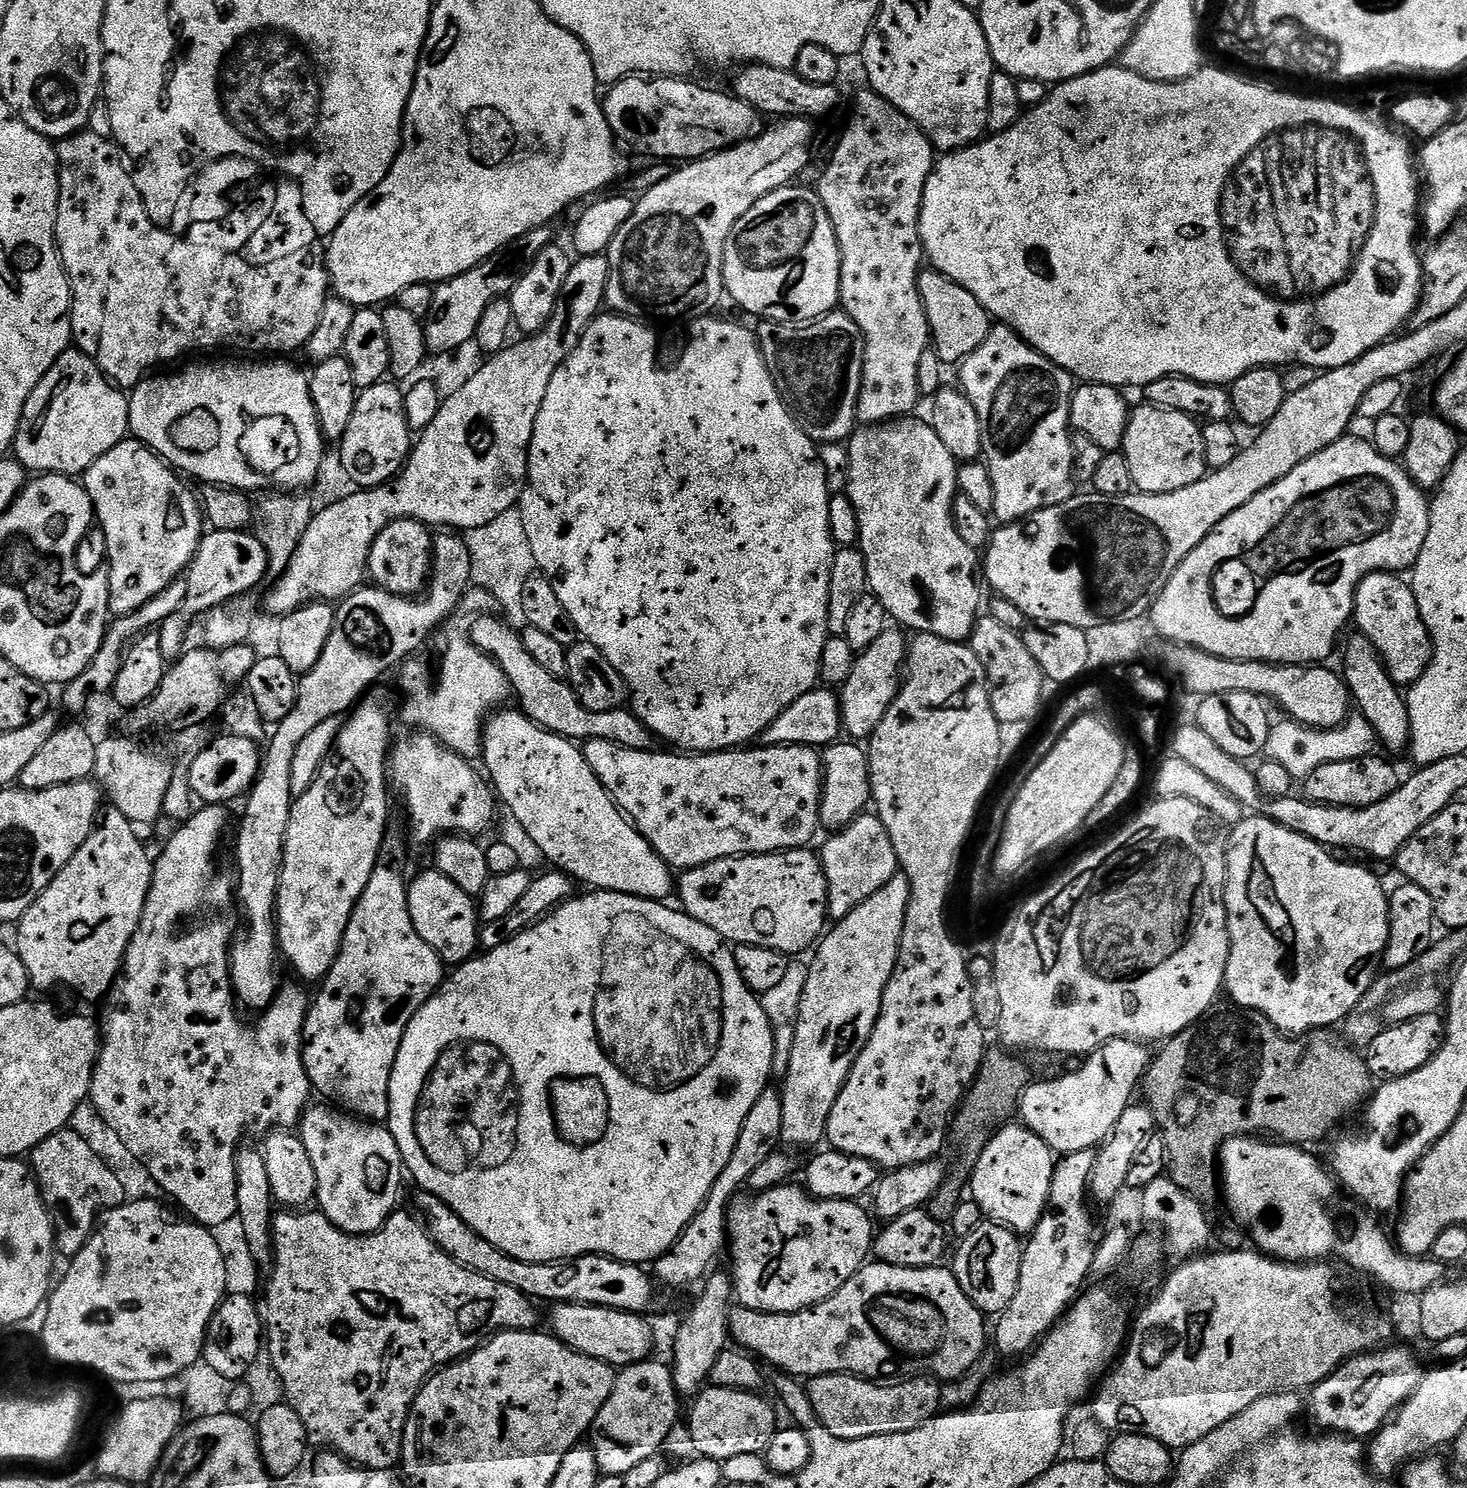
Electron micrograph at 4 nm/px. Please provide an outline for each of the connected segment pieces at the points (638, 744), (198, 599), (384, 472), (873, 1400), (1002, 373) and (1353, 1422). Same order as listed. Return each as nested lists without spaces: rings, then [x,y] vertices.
[[[480,616],[470,624],[470,633],[474,646],[485,655],[491,656],[505,672],[515,699],[520,699],[519,707],[524,715],[539,724],[544,731],[557,732],[559,736],[573,742],[609,740],[639,752],[650,752],[657,747],[656,740],[648,729],[651,727],[637,716],[635,711],[622,707],[605,712],[591,712],[584,707],[584,703],[576,697],[576,691],[571,684],[559,676],[550,674],[550,670],[545,670],[544,667],[538,666],[538,662],[534,662],[530,650],[526,650],[523,635],[513,628],[507,619]]]
[[[208,530],[200,537],[200,545],[194,554],[191,564],[186,569],[186,600],[181,611],[173,614],[172,617],[166,618],[163,624],[158,628],[160,634],[160,652],[164,655],[165,661],[175,662],[180,659],[185,651],[184,635],[188,632],[188,623],[191,622],[192,616],[203,617],[212,611],[213,608],[223,608],[239,601],[243,592],[252,592],[264,580],[264,575],[269,575],[268,552],[264,549],[264,544],[259,535],[245,530]]]
[[[388,383],[371,384],[357,395],[354,414],[350,418],[344,439],[338,444],[342,465],[346,466],[350,477],[360,490],[387,485],[403,469],[414,447],[414,430],[408,425],[408,415],[404,409],[404,392],[399,383]]]
[[[831,1372],[825,1376],[814,1376],[807,1381],[807,1392],[813,1404],[814,1414],[821,1420],[822,1426],[834,1434],[839,1440],[857,1440],[858,1438],[874,1438],[886,1434],[902,1434],[906,1430],[914,1430],[932,1419],[941,1411],[941,1385],[932,1378],[904,1378],[899,1382],[877,1382],[865,1380],[863,1376],[849,1376],[842,1372]]]
[[[1000,322],[988,332],[986,342],[960,361],[959,387],[968,395],[978,418],[982,422],[982,456],[994,482],[994,506],[992,512],[1000,522],[1023,520],[1032,512],[1066,502],[1074,494],[1072,475],[1072,419],[1070,402],[1074,391],[1074,377],[1065,368],[1058,367],[1032,345],[1027,344]]]
[[[1392,1346],[1350,1357],[1338,1370],[1334,1370],[1334,1374],[1330,1374],[1321,1384],[1311,1389],[1309,1396],[1312,1397],[1306,1400],[1306,1404],[1307,1407],[1308,1404],[1312,1407],[1312,1420],[1320,1427],[1317,1429],[1321,1433],[1343,1434],[1349,1438],[1372,1438],[1380,1431],[1385,1421],[1411,1398],[1422,1377],[1420,1364],[1410,1349],[1388,1347]]]

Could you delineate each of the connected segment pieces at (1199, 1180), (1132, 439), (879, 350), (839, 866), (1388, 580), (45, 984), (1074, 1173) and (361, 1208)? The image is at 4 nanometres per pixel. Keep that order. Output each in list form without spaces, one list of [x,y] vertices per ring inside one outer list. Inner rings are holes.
[[[1227,1006],[1228,1008],[1213,1007],[1202,1017],[1201,1020],[1194,1021],[1186,1030],[1179,1032],[1163,1045],[1160,1053],[1151,1057],[1148,1071],[1145,1072],[1142,1081],[1142,1096],[1146,1099],[1146,1107],[1152,1111],[1156,1119],[1156,1127],[1159,1135],[1164,1141],[1167,1168],[1166,1176],[1174,1182],[1175,1186],[1180,1186],[1186,1194],[1199,1202],[1217,1199],[1218,1196],[1218,1157],[1220,1147],[1228,1140],[1236,1136],[1254,1136],[1264,1138],[1275,1138],[1282,1144],[1294,1144],[1297,1146],[1312,1146],[1319,1140],[1324,1140],[1332,1132],[1332,1127],[1339,1120],[1347,1118],[1351,1112],[1359,1113],[1365,1107],[1366,1101],[1374,1092],[1374,1077],[1368,1069],[1368,1061],[1357,1049],[1346,1046],[1345,1041],[1339,1035],[1335,1036],[1335,1031],[1326,1028],[1317,1028],[1315,1032],[1306,1032],[1303,1036],[1295,1038],[1282,1034],[1269,1020],[1262,1014],[1258,1014],[1253,1008],[1238,1008]]]
[[[1144,402],[1141,405],[1140,412],[1133,411],[1131,413],[1122,449],[1126,462],[1130,462],[1133,485],[1144,494],[1173,492],[1178,490],[1182,484],[1193,484],[1196,479],[1205,475],[1204,437],[1198,434],[1197,421],[1181,412],[1158,410],[1155,404]]]
[[[865,90],[852,104],[852,117],[832,152],[828,169],[820,176],[818,195],[830,214],[840,247],[839,307],[858,326],[864,336],[864,377],[856,403],[857,417],[865,425],[891,422],[907,417],[922,400],[918,386],[918,362],[930,347],[928,315],[918,282],[925,259],[920,240],[920,211],[924,205],[924,187],[934,167],[934,145],[914,121],[906,118],[877,92]]]
[[[875,814],[859,816],[854,822],[850,822],[850,826],[846,826],[840,832],[831,833],[827,839],[824,849],[819,849],[818,855],[820,865],[824,867],[826,874],[828,915],[833,921],[837,921],[846,918],[846,914],[850,914],[850,910],[854,910],[854,906],[862,906],[862,902],[866,902],[866,898],[870,898],[870,894],[882,890],[882,886],[886,886],[886,882],[890,882],[890,878],[897,876],[898,865],[894,842],[890,842],[890,834],[886,830],[886,826]]]
[[[1374,570],[1365,576],[1362,583],[1356,587],[1356,607],[1354,609],[1354,624],[1357,624],[1359,635],[1370,638],[1374,650],[1384,659],[1390,678],[1398,686],[1411,686],[1428,669],[1432,661],[1432,639],[1428,628],[1422,622],[1422,614],[1418,610],[1418,602],[1412,593],[1411,583],[1407,579],[1399,580],[1399,575],[1388,570]]]
[[[113,806],[105,807],[86,842],[19,920],[17,928],[20,929],[16,932],[14,950],[20,956],[22,966],[26,966],[28,982],[33,989],[56,988],[59,984],[65,984],[84,1000],[100,1001],[111,992],[124,964],[126,950],[140,925],[152,885],[154,860],[151,855],[148,857],[136,832],[139,832],[137,825],[132,824],[126,815]]]
[[[1095,1151],[1070,1152],[1056,1165],[1054,1178],[1050,1182],[1048,1204],[1038,1226],[1023,1245],[1018,1290],[1014,1290],[1010,1306],[999,1313],[996,1332],[994,1328],[995,1351],[1001,1357],[1027,1357],[1044,1339],[1044,1335],[1060,1323],[1064,1313],[1076,1303],[1085,1287],[1084,1279],[1092,1272],[1098,1243],[1096,1224],[1088,1209],[1095,1161]]]
[[[328,1104],[305,1109],[298,1135],[314,1163],[318,1178],[317,1205],[348,1235],[363,1236],[377,1232],[397,1209],[403,1160],[393,1134],[386,1126],[354,1117]]]

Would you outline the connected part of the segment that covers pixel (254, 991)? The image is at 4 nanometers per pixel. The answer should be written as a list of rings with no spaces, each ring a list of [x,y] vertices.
[[[448,534],[452,536],[439,536],[437,535],[434,540],[434,547],[432,550],[432,567],[434,569],[430,583],[427,585],[426,591],[419,598],[409,598],[407,596],[398,596],[391,590],[385,590],[380,586],[364,586],[359,590],[343,597],[339,601],[336,608],[336,621],[334,622],[334,630],[330,634],[330,638],[326,642],[326,646],[322,650],[322,658],[318,658],[318,662],[310,669],[309,672],[303,673],[299,677],[298,683],[300,689],[298,690],[298,702],[294,702],[294,710],[290,710],[290,714],[286,714],[286,718],[282,718],[282,722],[275,725],[274,731],[276,732],[272,736],[272,741],[269,742],[268,748],[266,744],[266,751],[263,753],[260,762],[260,772],[256,776],[256,783],[252,785],[251,792],[246,797],[246,803],[248,805],[244,808],[244,821],[240,824],[240,833],[236,836],[236,872],[234,871],[234,896],[238,901],[239,911],[242,913],[242,920],[248,925],[243,925],[242,931],[233,939],[232,947],[230,949],[230,963],[232,965],[232,991],[236,993],[237,1001],[241,1005],[244,1004],[248,1008],[257,1008],[257,1010],[263,1010],[276,999],[278,995],[278,989],[276,989],[276,960],[278,961],[278,925],[276,923],[276,891],[280,889],[280,867],[284,861],[284,843],[286,842],[286,830],[290,826],[290,814],[292,813],[292,802],[294,799],[293,792],[291,790],[291,762],[294,760],[295,751],[298,750],[298,746],[301,745],[302,740],[306,738],[308,734],[319,723],[326,721],[327,719],[334,719],[343,717],[345,714],[351,713],[354,705],[369,691],[368,688],[376,679],[379,678],[383,672],[388,672],[397,667],[401,662],[406,661],[424,644],[424,639],[431,634],[432,631],[439,629],[449,617],[457,611],[460,602],[465,599],[465,593],[470,588],[470,581],[472,578],[472,559],[470,558],[470,550],[466,543],[465,537],[460,534]]]

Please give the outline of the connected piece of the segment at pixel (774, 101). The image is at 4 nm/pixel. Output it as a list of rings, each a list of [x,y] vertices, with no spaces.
[[[751,63],[737,72],[740,73],[736,76],[734,95],[754,106],[754,110],[765,117],[803,116],[813,122],[820,122],[823,116],[830,115],[840,104],[840,92],[836,84],[818,86],[818,82],[806,82],[806,78],[799,76],[795,70]]]

